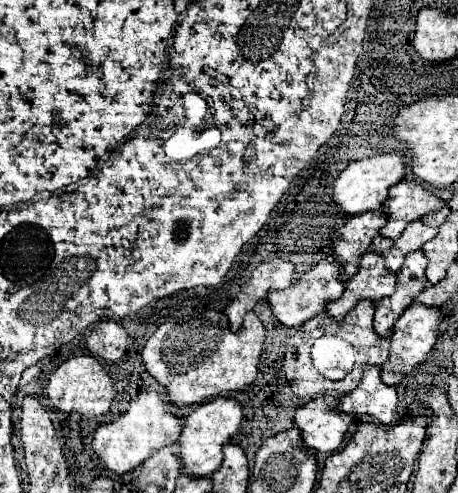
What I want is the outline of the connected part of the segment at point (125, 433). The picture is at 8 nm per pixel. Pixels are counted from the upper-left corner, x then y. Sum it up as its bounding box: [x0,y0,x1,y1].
[92,392,182,474]

